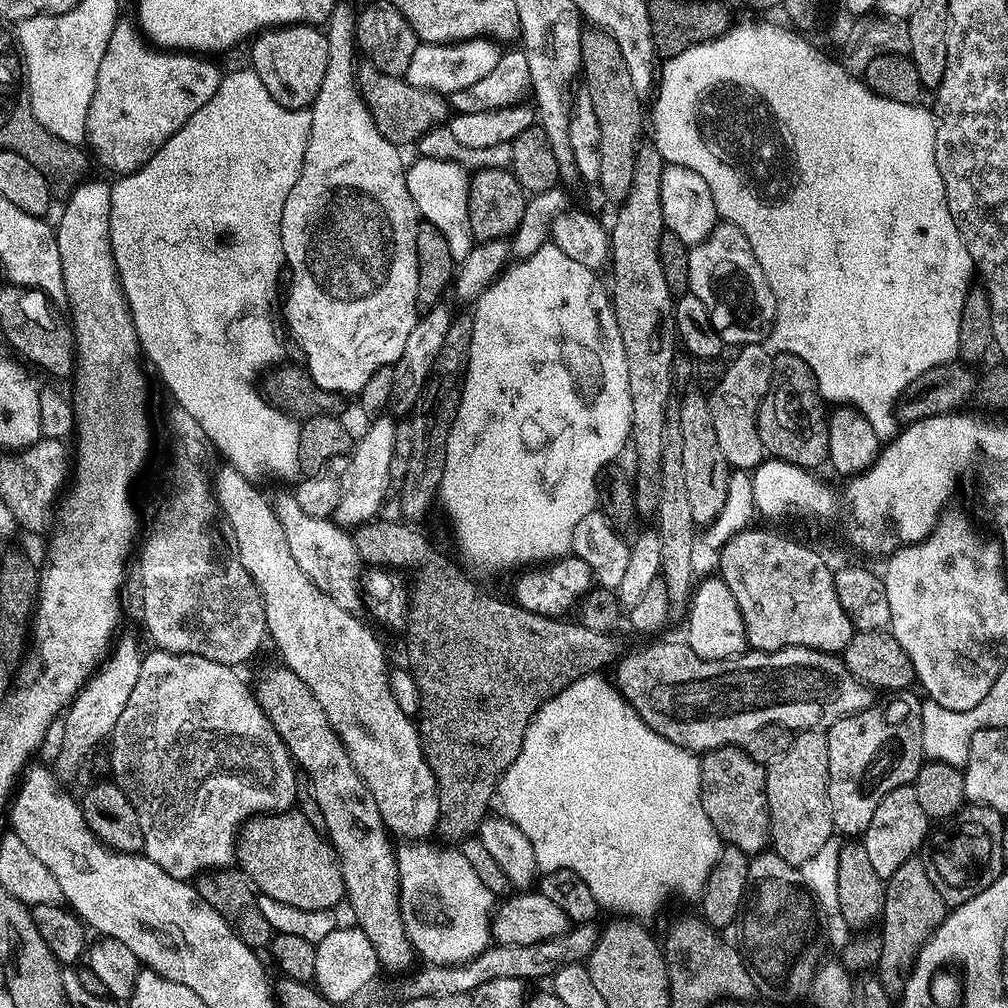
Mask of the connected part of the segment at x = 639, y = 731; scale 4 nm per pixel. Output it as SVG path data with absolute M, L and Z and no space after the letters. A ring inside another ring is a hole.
M593 674L578 678L566 690L562 690L554 699L548 700L536 711L536 716L526 730L526 738L522 742L522 750L518 758L504 772L498 789L498 804L501 804L503 815L512 820L514 826L521 828L534 848L537 869L541 873L553 872L559 868L570 870L590 886L590 894L594 894L597 905L601 909L609 908L612 914L624 918L645 918L652 916L664 904L664 899L671 892L681 892L684 896L699 897L706 886L706 878L710 870L718 862L722 841L714 830L700 797L701 761L687 748L679 748L652 732L646 722L642 722L639 714L625 702L615 687L604 682L603 675Z

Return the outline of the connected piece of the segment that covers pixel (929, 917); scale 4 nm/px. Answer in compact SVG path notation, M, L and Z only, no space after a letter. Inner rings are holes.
M919 858L902 862L898 870L887 880L884 886L884 908L882 921L879 925L882 936L882 952L878 965L878 975L882 986L890 994L899 994L904 990L904 981L912 971L916 962L916 955L920 947L928 941L929 936L935 932L937 926L944 921L950 911L945 904L942 894L934 890L934 882L930 882L926 875L926 866Z

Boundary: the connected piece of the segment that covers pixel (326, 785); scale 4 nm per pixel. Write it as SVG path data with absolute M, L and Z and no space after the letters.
M287 666L279 667L266 669L257 678L256 684L254 680L254 693L258 706L266 714L271 731L277 732L287 746L297 769L308 776L310 786L314 786L314 798L318 798L318 810L322 810L322 818L326 818L323 831L331 841L340 862L342 878L345 879L346 904L352 907L352 912L356 915L355 923L370 938L381 965L385 969L389 968L390 971L396 972L395 974L403 973L413 963L411 960L414 960L414 949L412 943L408 941L400 913L400 883L393 839L388 829L384 827L384 819L378 810L378 802L374 802L374 794L370 794L354 762L350 762L350 754L338 738L334 726L330 726L330 718L326 718L326 710L322 710L322 702L314 698L310 686L306 686L306 682L298 678L298 674L291 672Z

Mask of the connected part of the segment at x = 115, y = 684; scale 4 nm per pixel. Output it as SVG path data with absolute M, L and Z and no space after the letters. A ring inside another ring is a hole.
M124 636L117 644L115 641L111 645L106 659L89 676L88 681L84 683L84 687L77 692L76 697L67 705L62 716L62 724L64 720L64 749L60 752L66 767L74 767L91 748L98 747L103 740L105 743L111 737L114 726L118 726L118 717L122 715L122 710L126 710L126 701L129 700L131 692L134 691L134 685L138 683L138 674L142 670L143 661L144 656L142 651L140 652L140 644L134 637Z

